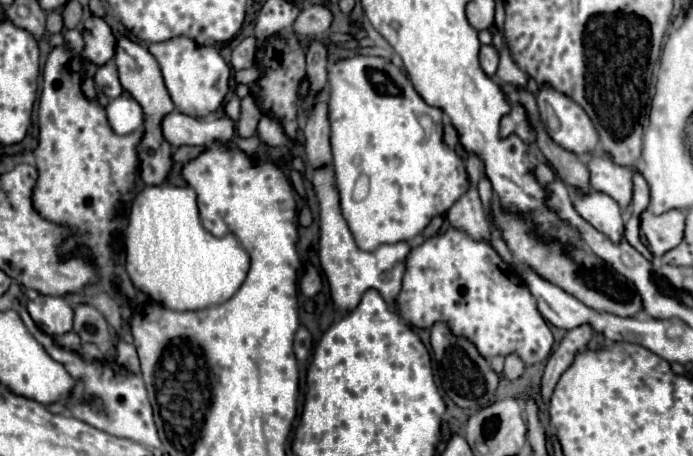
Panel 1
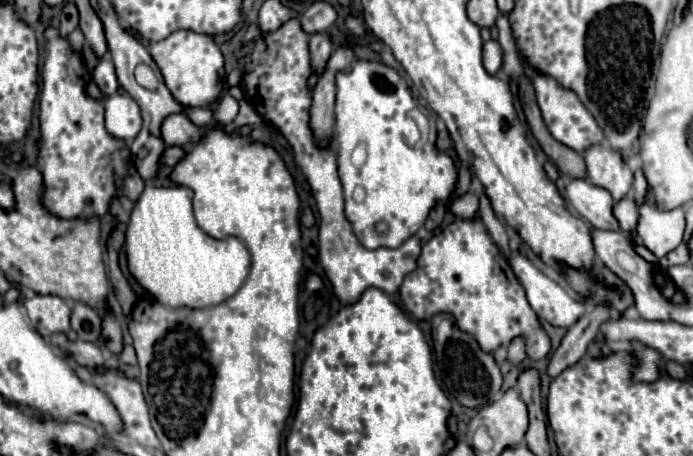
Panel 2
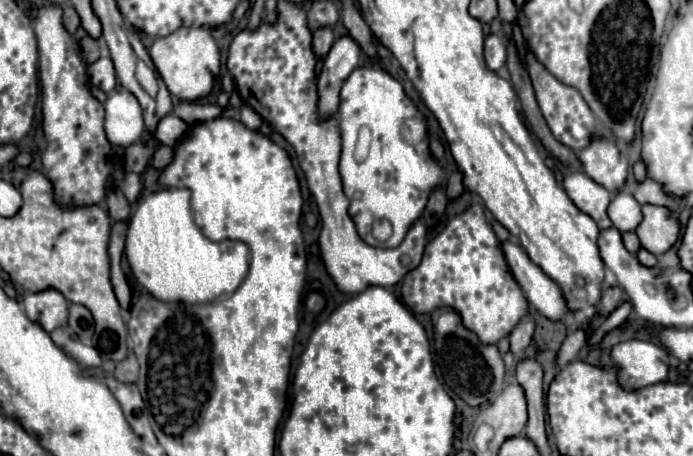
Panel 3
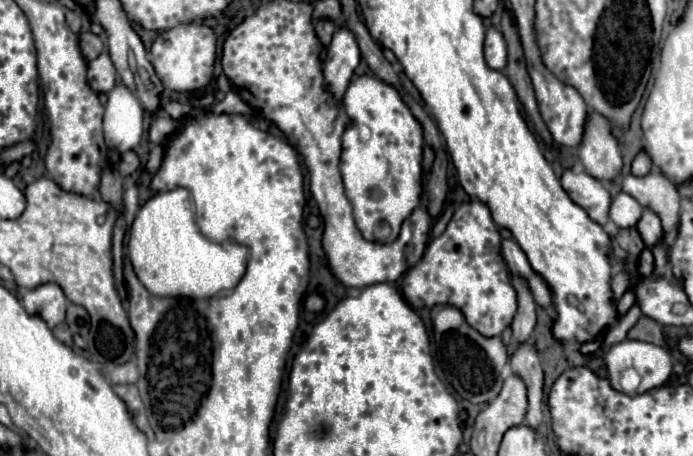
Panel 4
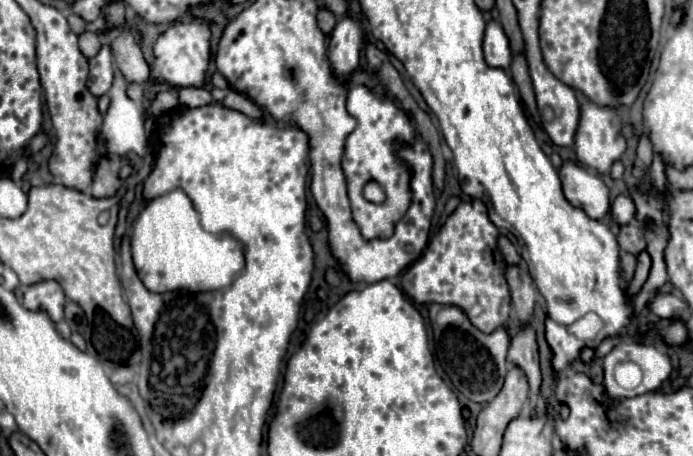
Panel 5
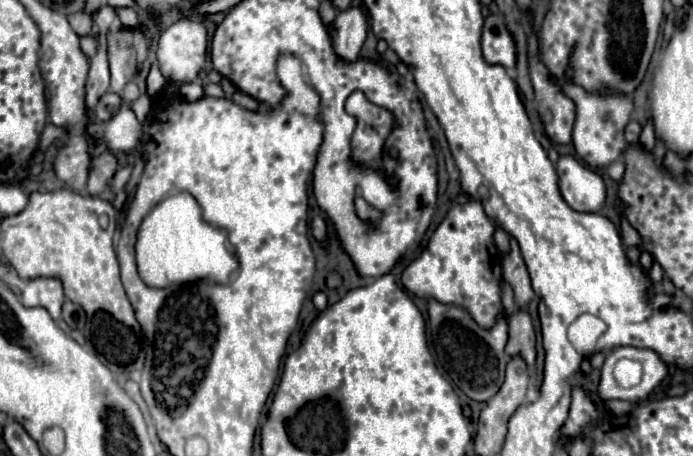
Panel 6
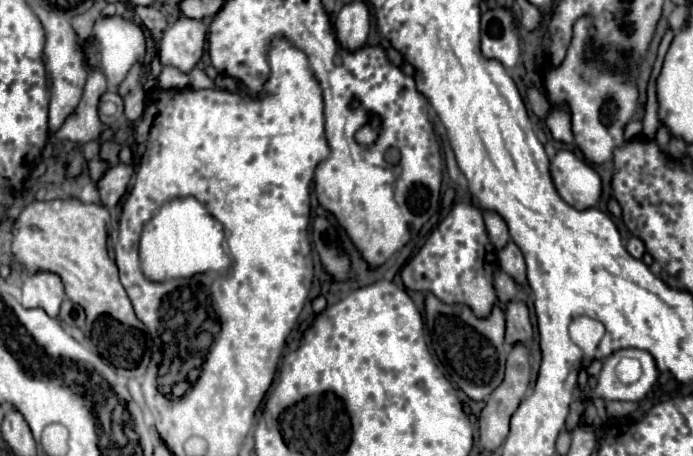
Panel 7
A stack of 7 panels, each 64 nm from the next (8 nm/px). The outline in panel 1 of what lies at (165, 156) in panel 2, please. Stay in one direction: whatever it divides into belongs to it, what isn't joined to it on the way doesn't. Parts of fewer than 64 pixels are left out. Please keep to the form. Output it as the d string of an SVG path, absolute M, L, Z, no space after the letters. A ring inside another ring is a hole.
M180 146L180 148L176 148L174 150L174 154L172 154L172 160L174 162L180 162L180 164L184 164L184 162L188 162L188 160L192 160L196 154L200 154L204 148L200 146Z

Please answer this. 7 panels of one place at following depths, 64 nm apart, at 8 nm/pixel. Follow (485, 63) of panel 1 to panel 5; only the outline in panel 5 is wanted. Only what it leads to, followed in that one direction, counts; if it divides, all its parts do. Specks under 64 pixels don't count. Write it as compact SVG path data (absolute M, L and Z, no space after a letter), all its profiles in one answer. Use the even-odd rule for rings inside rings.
M490 20L486 24L486 32L484 32L484 58L488 66L494 68L508 68L512 62L512 50L510 50L510 42L500 26L500 22Z

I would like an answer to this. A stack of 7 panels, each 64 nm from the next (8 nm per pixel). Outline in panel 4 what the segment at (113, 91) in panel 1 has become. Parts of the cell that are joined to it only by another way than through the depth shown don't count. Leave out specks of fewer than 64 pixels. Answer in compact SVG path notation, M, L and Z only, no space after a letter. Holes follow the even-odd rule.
M102 52L98 58L88 62L88 84L96 92L108 92L108 88L116 84L116 68L108 52Z

